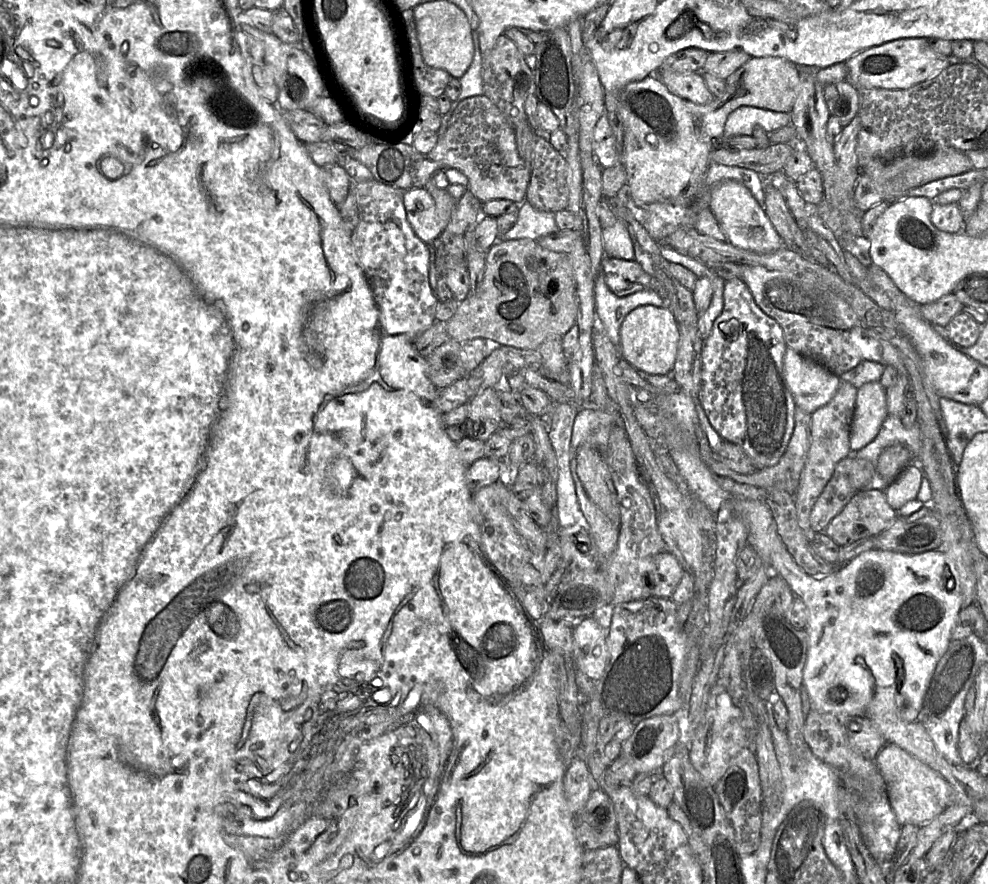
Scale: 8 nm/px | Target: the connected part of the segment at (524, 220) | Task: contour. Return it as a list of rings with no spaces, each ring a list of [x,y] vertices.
[[[524,201],[520,204],[516,223],[503,236],[498,238],[498,241],[511,239],[538,240],[559,231],[554,212],[535,209]]]

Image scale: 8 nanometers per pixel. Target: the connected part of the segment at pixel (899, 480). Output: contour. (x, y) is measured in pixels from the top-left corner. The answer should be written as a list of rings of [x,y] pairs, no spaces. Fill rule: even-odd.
[[[917,466],[906,467],[884,490],[888,504],[898,510],[907,502],[917,499],[922,478],[923,473]]]

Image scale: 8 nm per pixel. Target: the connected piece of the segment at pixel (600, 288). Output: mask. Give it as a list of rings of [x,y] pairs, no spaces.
[[[601,274],[594,283],[594,303],[600,326],[617,347],[620,344],[622,323],[630,312],[646,305],[666,308],[662,298],[651,289],[641,290],[627,296],[617,296],[606,285]]]

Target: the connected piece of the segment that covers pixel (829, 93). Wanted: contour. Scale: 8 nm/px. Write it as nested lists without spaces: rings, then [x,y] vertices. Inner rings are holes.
[[[847,79],[824,86],[824,97],[830,115],[837,117],[843,128],[859,111],[859,92]]]

